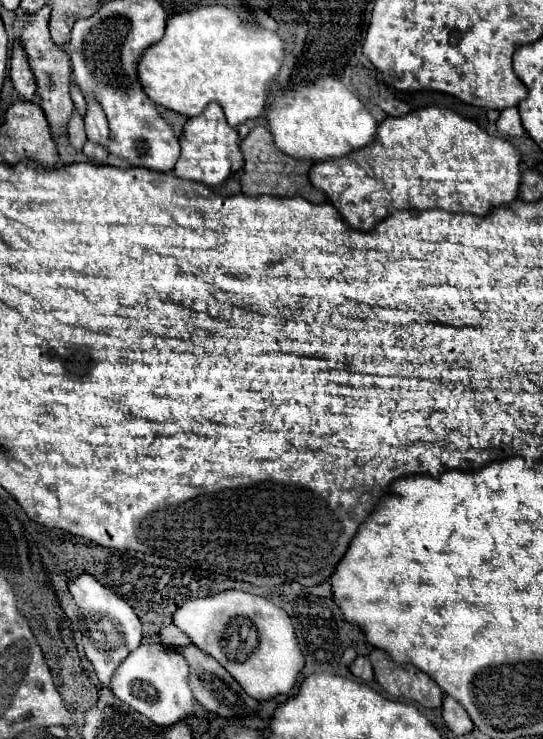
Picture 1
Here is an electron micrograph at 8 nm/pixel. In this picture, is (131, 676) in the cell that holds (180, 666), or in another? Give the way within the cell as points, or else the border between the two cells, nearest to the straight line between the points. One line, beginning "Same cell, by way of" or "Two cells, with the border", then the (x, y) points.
Same cell, by way of (143, 672)

